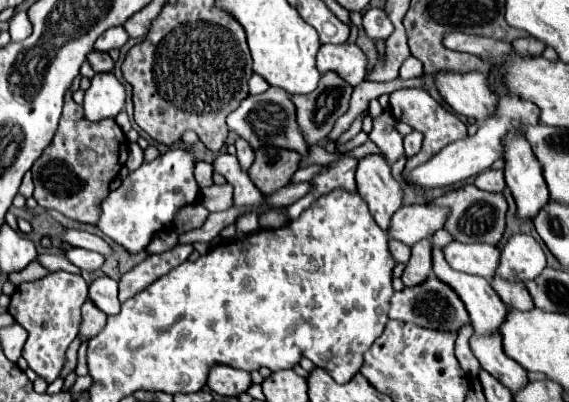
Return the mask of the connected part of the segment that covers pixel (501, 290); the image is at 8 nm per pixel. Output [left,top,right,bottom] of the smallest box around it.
[491,276,533,310]

